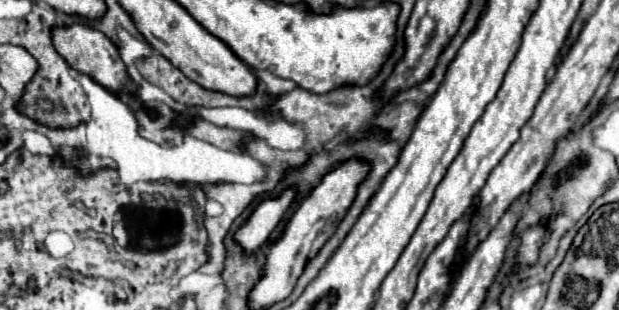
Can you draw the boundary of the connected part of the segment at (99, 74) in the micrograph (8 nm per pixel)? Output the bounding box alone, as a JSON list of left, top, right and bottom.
[54,25,130,95]

